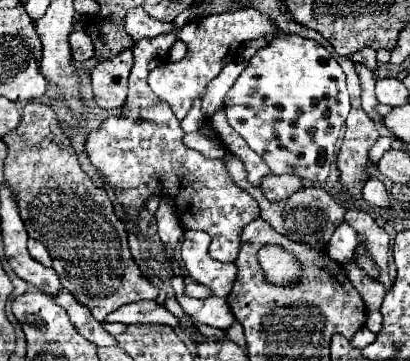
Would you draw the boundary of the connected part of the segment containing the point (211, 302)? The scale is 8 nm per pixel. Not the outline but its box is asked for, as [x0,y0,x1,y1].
[172,274,234,328]

